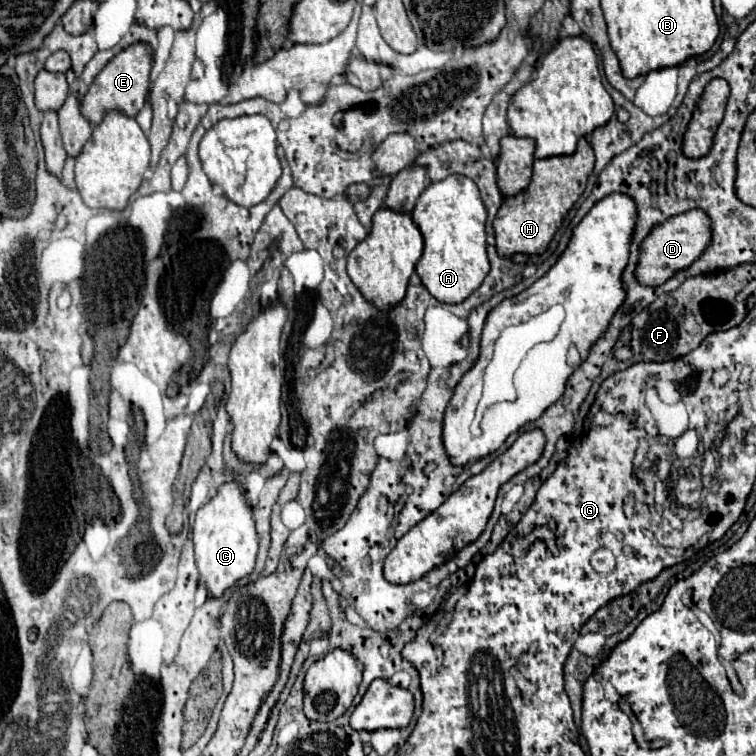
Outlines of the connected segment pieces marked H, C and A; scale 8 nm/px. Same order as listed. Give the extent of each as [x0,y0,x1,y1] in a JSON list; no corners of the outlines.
[[494,139,594,257],[192,483,258,597],[412,175,490,303]]

